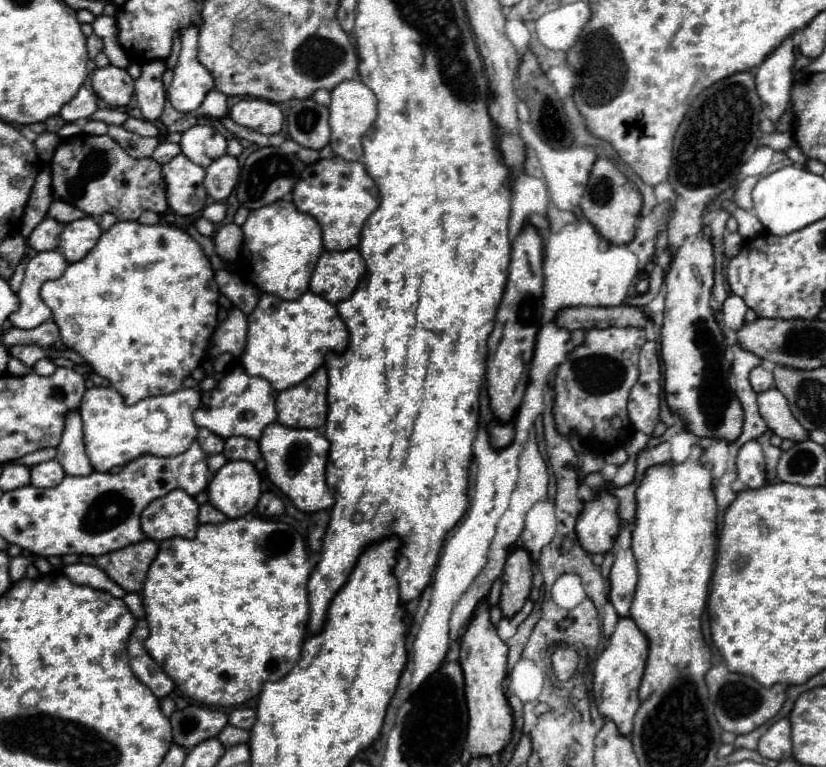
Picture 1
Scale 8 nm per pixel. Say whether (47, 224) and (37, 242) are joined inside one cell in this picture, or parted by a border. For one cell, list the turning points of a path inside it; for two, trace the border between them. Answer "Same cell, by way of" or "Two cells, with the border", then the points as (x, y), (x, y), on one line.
Same cell, by way of (36, 236)

